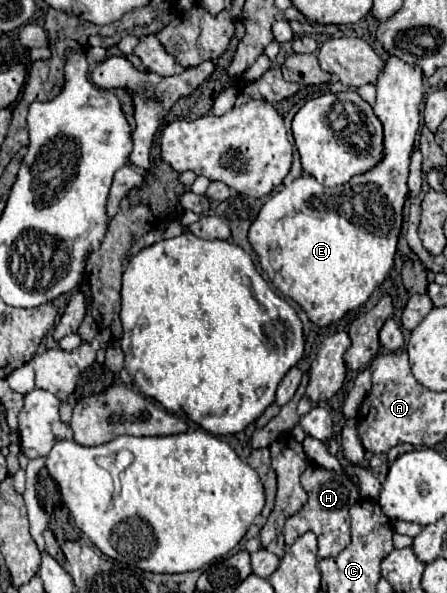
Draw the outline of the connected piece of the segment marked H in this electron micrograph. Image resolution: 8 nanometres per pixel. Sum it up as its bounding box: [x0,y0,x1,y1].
[284,464,358,560]

